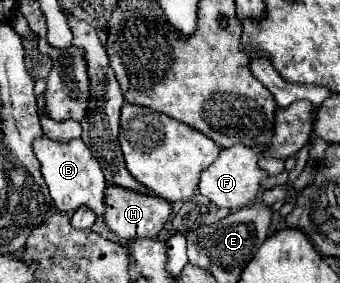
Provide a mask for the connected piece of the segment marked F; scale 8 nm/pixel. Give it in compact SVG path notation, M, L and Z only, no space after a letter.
M232 145L228 149L222 149L218 159L206 167L200 175L200 193L214 201L218 207L226 207L230 211L242 209L242 205L252 205L256 197L260 195L260 183L268 177L264 169L258 167L260 149L246 147L246 145Z

